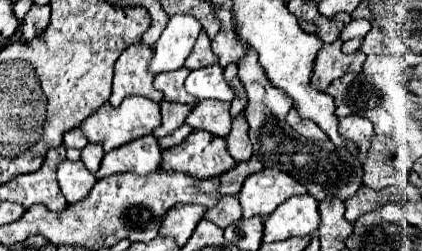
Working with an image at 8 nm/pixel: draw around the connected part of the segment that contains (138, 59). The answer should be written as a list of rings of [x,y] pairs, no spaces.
[[[136,43],[130,45],[114,65],[114,83],[112,83],[112,97],[110,103],[118,107],[130,95],[142,95],[156,103],[162,101],[162,93],[154,89],[154,75],[150,73],[148,65],[154,57],[154,49]]]

